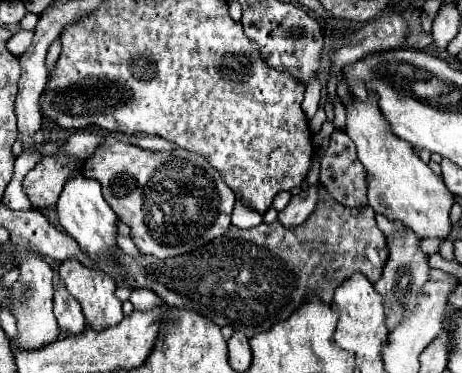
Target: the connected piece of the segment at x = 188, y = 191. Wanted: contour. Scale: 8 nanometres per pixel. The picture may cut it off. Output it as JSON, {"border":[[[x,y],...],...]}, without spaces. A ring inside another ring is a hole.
{"border":[[[108,136],[106,142],[98,146],[90,158],[84,160],[82,174],[102,184],[106,202],[116,212],[116,216],[130,226],[130,238],[142,254],[150,254],[160,260],[186,254],[222,236],[230,226],[234,192],[222,182],[220,174],[200,154],[188,150],[154,152]]]}

